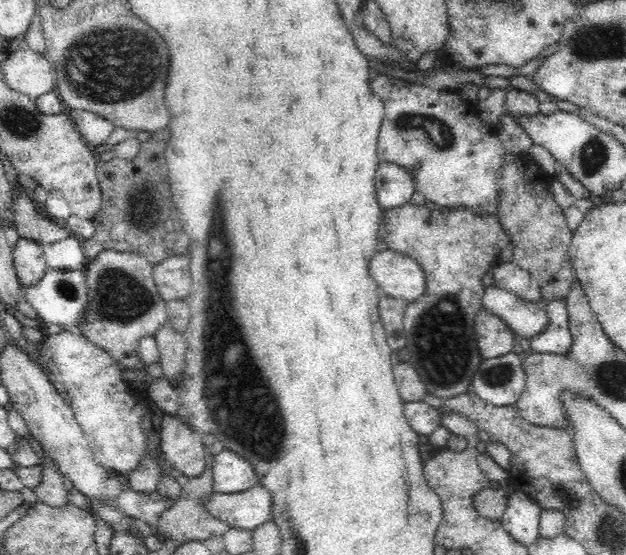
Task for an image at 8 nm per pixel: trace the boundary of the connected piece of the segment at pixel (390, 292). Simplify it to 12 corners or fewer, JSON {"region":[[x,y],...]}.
{"region":[[398,251],[372,257],[380,293],[416,303],[426,291],[422,265]]}

